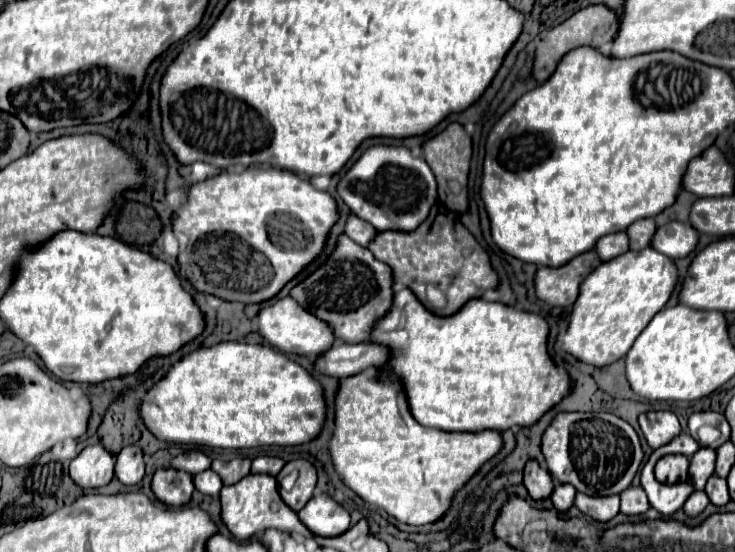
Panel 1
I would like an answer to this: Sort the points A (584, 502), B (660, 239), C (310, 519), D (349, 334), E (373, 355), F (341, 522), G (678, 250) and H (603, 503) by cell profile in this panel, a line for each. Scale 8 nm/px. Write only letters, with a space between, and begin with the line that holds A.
A H
B G
C F
D
E

